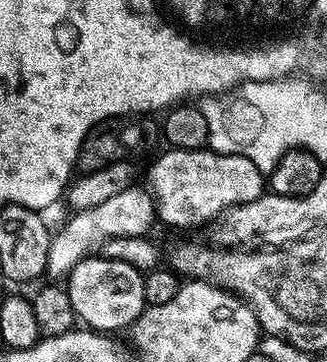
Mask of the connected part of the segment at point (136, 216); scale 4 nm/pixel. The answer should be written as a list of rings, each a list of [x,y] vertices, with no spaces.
[[[132,184],[123,192],[118,192],[117,196],[112,196],[109,200],[104,200],[96,206],[88,205],[87,210],[73,215],[64,224],[63,231],[54,235],[53,245],[49,248],[46,277],[51,280],[66,279],[78,262],[94,255],[110,238],[142,239],[143,233],[151,225],[156,225],[157,215],[155,213],[155,199],[142,185],[140,186]]]

